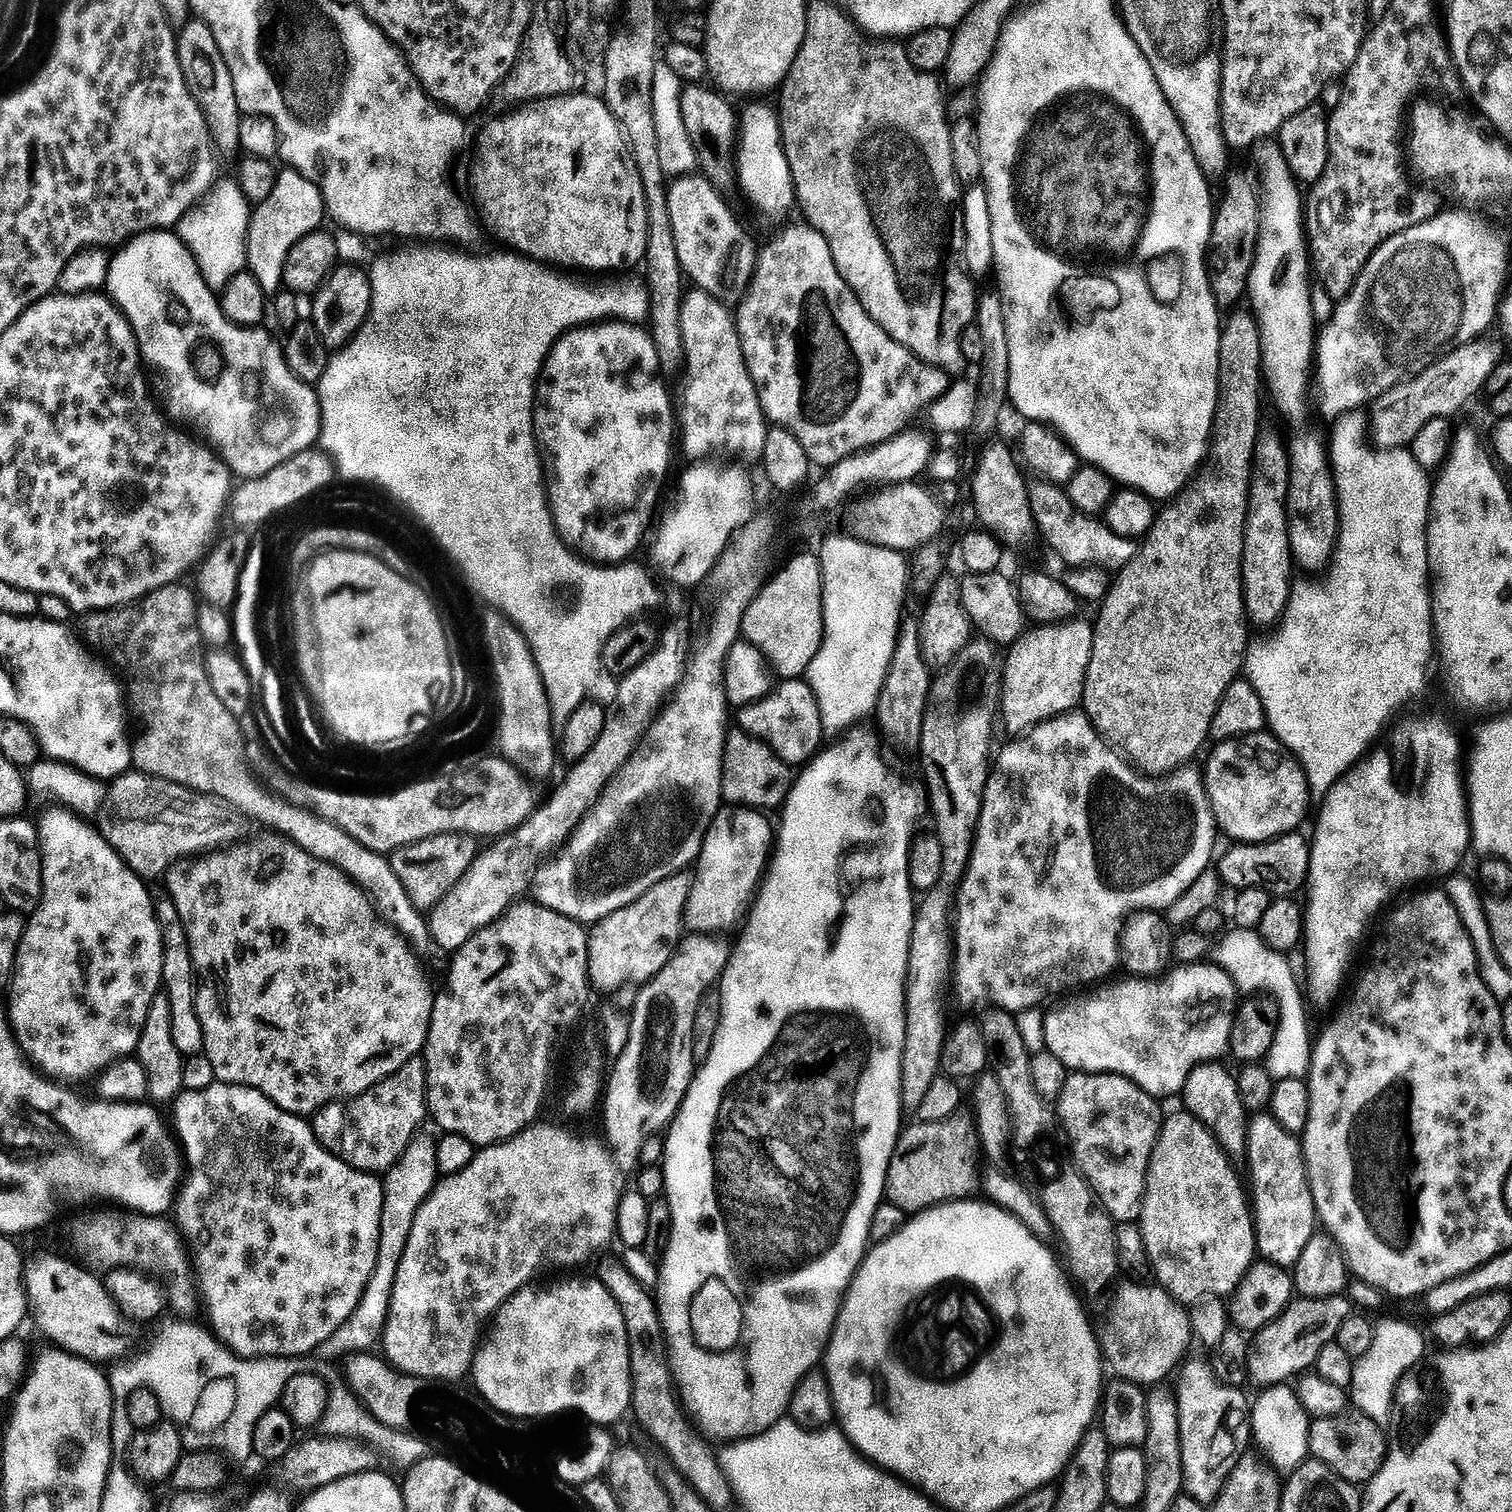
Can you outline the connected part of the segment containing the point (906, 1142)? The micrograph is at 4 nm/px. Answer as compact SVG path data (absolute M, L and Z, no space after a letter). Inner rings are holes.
M964 1114L951 1116L937 1124L915 1122L903 1129L888 1167L887 1203L905 1214L919 1214L938 1204L967 1200L978 1188L978 1172L972 1162L974 1124Z

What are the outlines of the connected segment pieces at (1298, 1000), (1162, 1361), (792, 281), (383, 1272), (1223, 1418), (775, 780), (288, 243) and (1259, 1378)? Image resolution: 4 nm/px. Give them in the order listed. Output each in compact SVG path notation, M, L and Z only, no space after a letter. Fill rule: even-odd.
M1232 930L1224 938L1220 949L1215 949L1214 960L1228 973L1237 989L1241 993L1246 992L1245 994L1265 993L1280 1003L1276 1040L1266 1057L1268 1073L1275 1081L1304 1080L1308 1075L1309 1066L1312 1065L1314 1036L1313 1033L1308 1033L1308 1012L1304 1009L1304 996L1300 993L1300 984L1288 965L1289 957L1266 946L1266 942L1256 930Z
M1124 1282L1120 1289L1117 1287L1116 1302L1112 1308L1112 1332L1116 1335L1116 1356L1112 1360L1115 1375L1122 1380L1141 1386L1160 1386L1165 1383L1168 1375L1175 1373L1185 1359L1188 1347L1194 1344L1192 1334L1192 1318L1189 1309L1179 1304L1168 1291L1148 1282Z
M799 222L793 228L785 230L781 236L776 236L768 245L763 246L756 261L756 272L752 276L752 285L744 293L734 312L736 321L736 332L740 336L740 345L744 361L748 364L748 372L752 376L752 381L756 387L756 393L760 399L760 405L764 411L764 419L769 425L777 428L784 428L798 442L802 442L802 450L806 450L809 460L817 469L827 470L840 466L846 458L855 456L858 452L867 452L876 448L887 440L897 437L904 423L911 416L918 412L923 413L932 407L938 398L942 398L948 393L950 387L950 377L941 368L936 368L932 364L924 361L912 353L906 346L902 346L862 306L862 302L854 294L852 287L842 278L838 266L834 262L834 254L830 254L830 246L826 238L818 230L814 230L807 222Z
M413 1143L403 1159L385 1175L383 1181L384 1212L380 1223L375 1270L372 1271L372 1278L366 1286L364 1299L360 1301L360 1305L353 1310L346 1322L342 1322L342 1326L336 1333L318 1349L321 1357L340 1356L344 1358L353 1353L367 1353L375 1349L375 1344L377 1347L383 1337L385 1322L388 1321L394 1278L397 1277L398 1266L401 1264L402 1254L405 1253L410 1230L413 1229L414 1218L438 1182L439 1171L436 1164L435 1145L420 1143Z
M1190 1360L1179 1369L1180 1381L1174 1387L1180 1419L1184 1488L1199 1504L1210 1506L1220 1496L1228 1475L1236 1469L1236 1436L1228 1429L1228 1420L1240 1420L1243 1416L1245 1419L1250 1412L1250 1400L1238 1389L1223 1384L1206 1361Z
M729 731L724 741L724 769L722 770L723 803L733 808L753 810L779 809L788 799L794 783L793 769L770 746L748 732Z
M284 170L277 175L274 190L270 190L270 198L266 202L255 205L248 222L248 263L247 271L258 280L258 285L265 294L281 291L284 282L286 258L302 238L321 227L326 220L324 199L302 173L295 170Z
M1343 1295L1328 1299L1295 1299L1281 1317L1257 1333L1249 1353L1248 1374L1259 1386L1275 1386L1287 1383L1293 1375L1294 1378L1309 1371L1315 1365L1322 1347L1335 1341L1338 1330L1353 1314L1353 1303Z

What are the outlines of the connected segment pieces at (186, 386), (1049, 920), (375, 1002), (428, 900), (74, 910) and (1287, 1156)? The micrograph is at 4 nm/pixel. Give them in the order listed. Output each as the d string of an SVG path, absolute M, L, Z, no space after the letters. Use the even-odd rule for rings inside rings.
M168 230L146 232L143 236L139 236L123 245L111 257L106 288L109 293L116 292L117 297L115 296L115 299L122 305L122 311L127 316L128 323L132 325L132 333L136 336L136 343L140 348L141 361L149 369L151 369L150 367L157 368L168 379L167 415L173 421L185 420L186 423L193 424L198 431L205 432L208 435L206 437L207 443L215 449L220 459L237 477L251 478L270 474L270 470L282 466L282 462L294 458L300 452L309 451L319 441L320 398L317 389L313 385L304 384L291 372L290 366L287 365L287 358L284 356L284 348L280 344L276 345L275 340L262 331L264 329L241 327L227 319L221 308L221 301L218 299L217 293L209 288L208 283L202 278L200 267L197 266L196 260L190 254L188 247L182 243L179 235L173 234Z
M1073 710L1066 716L1056 716L1033 729L1024 739L1012 742L995 757L984 788L984 801L980 807L980 821L976 824L976 839L972 842L972 857L954 892L954 980L956 992L964 1004L980 1004L988 999L989 1005L1013 1014L1039 1009L1051 996L1063 992L1084 990L1087 984L1099 985L1107 981L1115 968L1122 964L1120 938L1130 918L1153 910L1166 910L1204 872L1209 871L1212 851L1216 848L1218 829L1208 793L1199 779L1180 777L1161 790L1155 781L1143 778L1096 731L1083 711Z
M238 846L197 859L192 869L184 868L181 872L179 867L169 867L166 877L167 895L182 918L186 938L190 942L192 965L198 981L196 1009L204 1035L203 1055L208 1057L210 1066L214 1066L219 1083L253 1088L273 1100L284 1112L308 1118L328 1104L365 1096L381 1082L400 1072L406 1062L417 1059L428 1041L434 996L428 993L420 977L420 968L416 965L418 958L412 948L381 920L367 892L363 892L360 885L354 883L343 870L314 858L297 846L284 848L281 852L263 852L260 848L244 847L248 846Z
M451 832L426 838L417 844L399 848L391 853L390 861L398 881L402 882L410 902L420 913L428 914L439 906L459 882L467 875L478 855L477 837Z
M56 810L60 812L48 812L44 816L44 821L38 824L38 833L39 833L39 849L40 856L43 860L43 878L44 878L44 886L43 892L39 898L39 904L36 905L36 909L31 913L30 923L24 929L24 937L22 938L22 946L20 947L20 956L16 960L16 971L10 981L10 987L12 987L12 1005L6 1008L8 1019L12 1025L13 1033L16 1037L16 1043L20 1046L20 1051L24 1053L25 1057L43 1075L49 1078L55 1078L60 1082L72 1082L68 1080L84 1080L87 1076L95 1077L97 1074L104 1071L105 1068L108 1068L112 1064L116 1063L117 1060L122 1060L128 1057L131 1057L133 1053L136 1051L136 1047L138 1046L138 1042L140 1041L140 1035L142 1034L142 1030L144 1029L144 1023L146 1022L146 1018L148 1017L148 1011L150 1010L154 1001L156 1001L156 997L161 995L162 985L164 979L162 978L162 962L164 961L164 934L160 927L160 921L156 919L156 905L154 903L154 896L151 896L148 893L149 885L145 883L141 877L136 875L136 871L128 865L118 853L116 853L113 848L108 844L107 835L95 832L94 829L90 828L79 815L73 814L68 810Z
M1256 1114L1248 1126L1248 1168L1252 1171L1250 1200L1254 1205L1256 1251L1261 1261L1291 1269L1318 1232L1316 1203L1308 1181L1304 1146L1299 1135L1287 1132L1271 1114Z

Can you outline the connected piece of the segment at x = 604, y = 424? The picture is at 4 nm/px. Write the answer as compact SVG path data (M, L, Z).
M597 322L591 326L585 326L582 328L573 328L571 332L568 332L565 336L562 336L558 343L552 347L552 353L548 355L548 359L544 362L544 370L540 373L538 381L538 387L536 390L536 439L539 447L542 449L543 455L550 461L550 507L552 509L552 516L556 519L556 528L560 531L560 537L564 539L564 543L569 548L575 550L577 553L583 554L589 561L599 562L604 566L616 566L621 562L627 561L636 552L636 547L640 544L640 539L649 532L654 524L654 516L652 520L652 511L656 508L656 503L660 500L660 491L664 488L664 479L668 476L668 467L672 464L672 435L678 432L678 420L674 415L674 408L672 412L672 400L668 397L668 388L663 384L662 373L660 371L660 363L658 362L658 350L654 346L651 335L647 331L644 332L632 322Z

